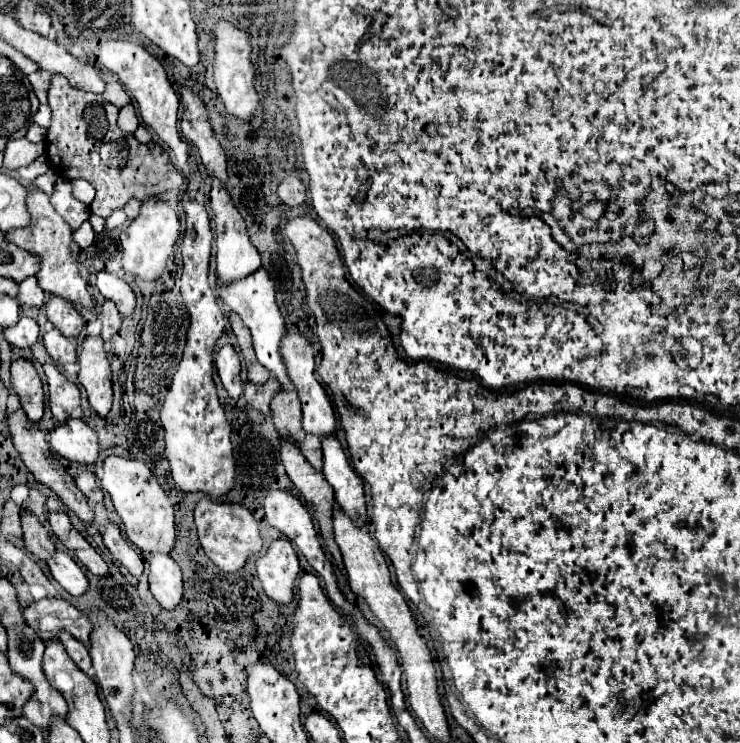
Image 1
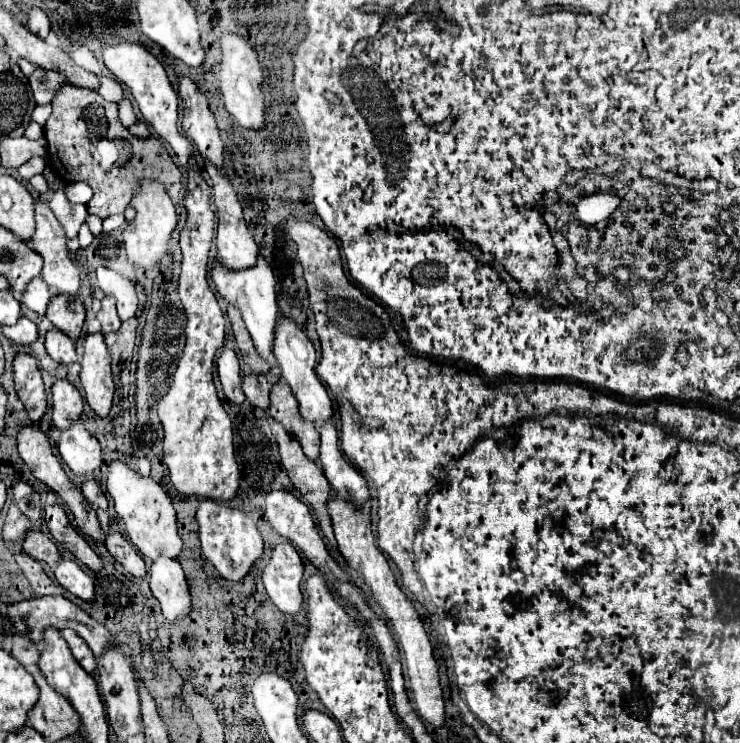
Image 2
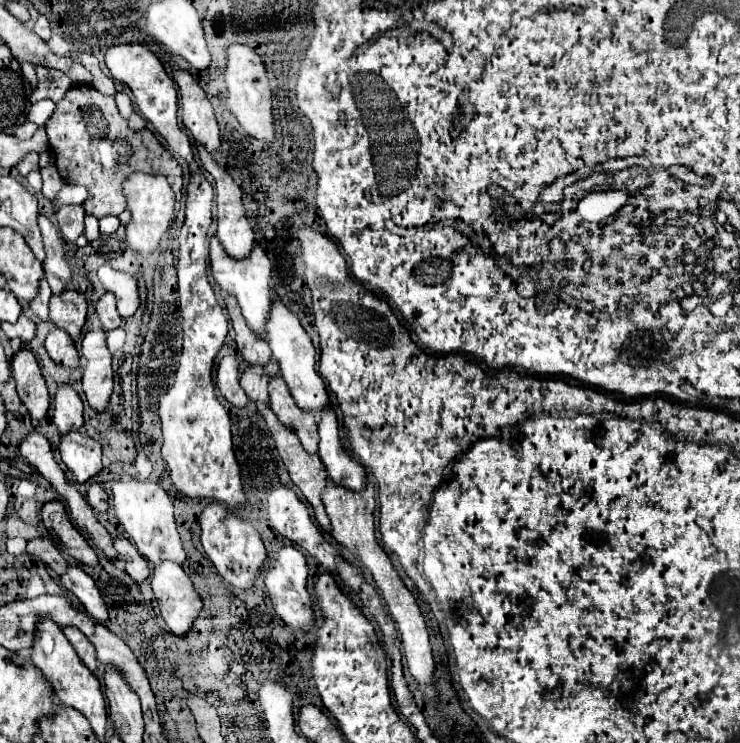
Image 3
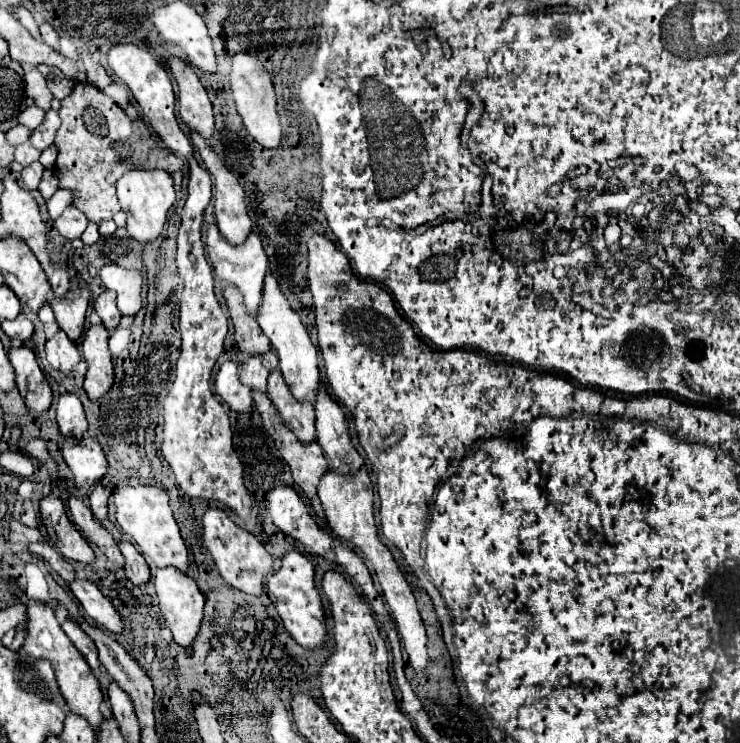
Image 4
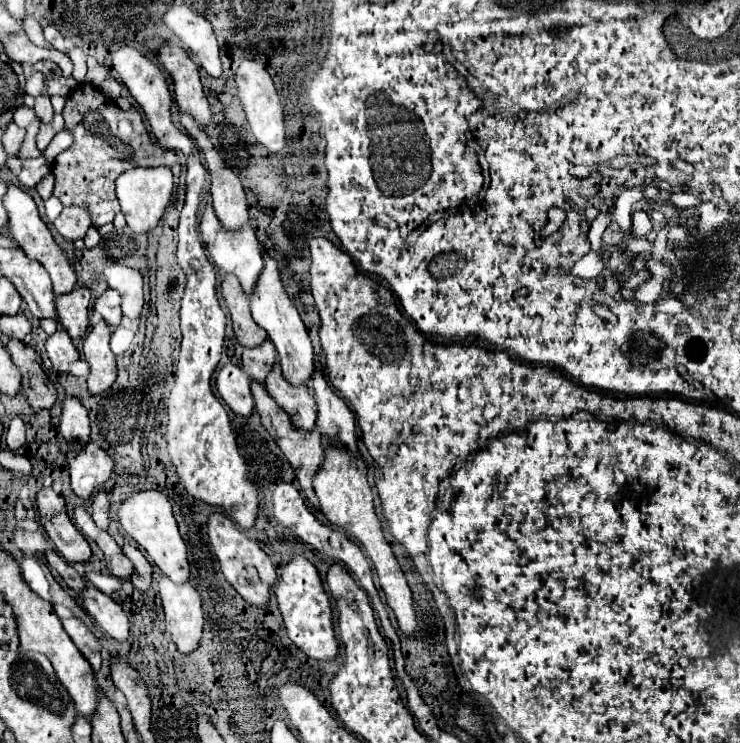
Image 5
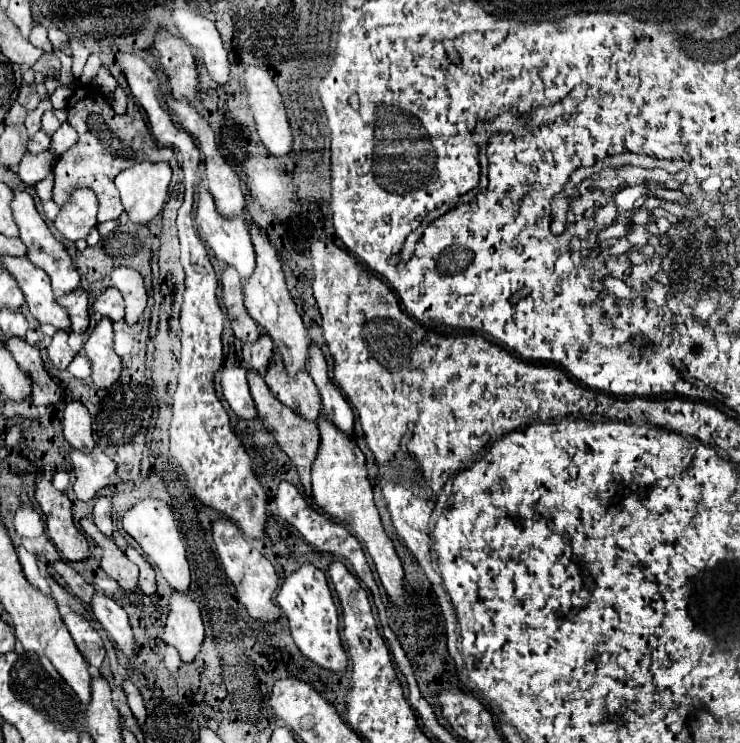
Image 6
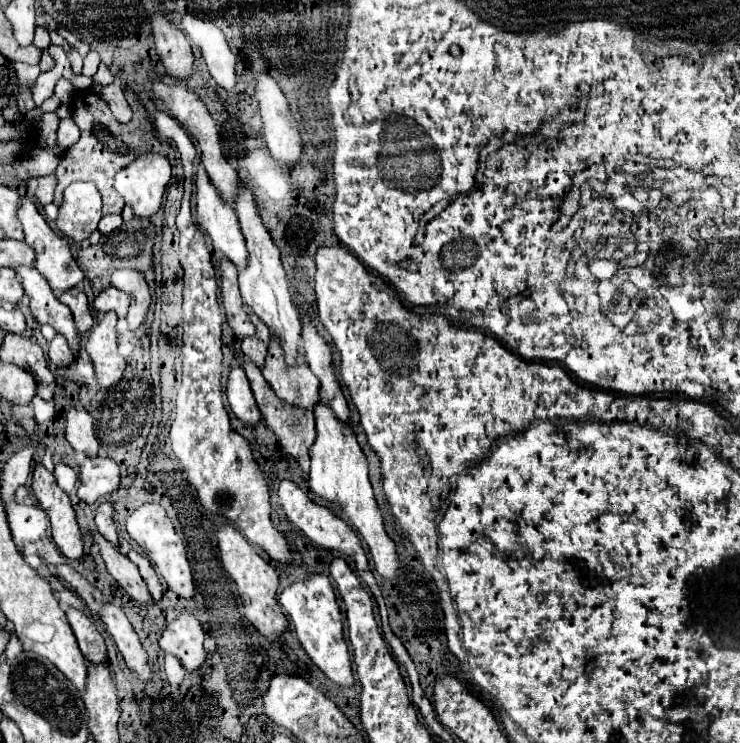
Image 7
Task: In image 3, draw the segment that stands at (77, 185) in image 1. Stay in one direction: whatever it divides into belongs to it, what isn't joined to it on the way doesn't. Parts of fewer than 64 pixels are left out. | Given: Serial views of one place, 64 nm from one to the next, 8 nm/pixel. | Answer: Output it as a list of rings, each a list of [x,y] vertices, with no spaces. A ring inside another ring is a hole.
[[[64,184],[62,190],[56,194],[56,198],[52,200],[52,204],[54,204],[54,214],[56,214],[56,204],[60,204],[60,206],[62,206],[62,204],[80,204],[80,202],[86,200],[86,196],[88,196],[86,188]]]

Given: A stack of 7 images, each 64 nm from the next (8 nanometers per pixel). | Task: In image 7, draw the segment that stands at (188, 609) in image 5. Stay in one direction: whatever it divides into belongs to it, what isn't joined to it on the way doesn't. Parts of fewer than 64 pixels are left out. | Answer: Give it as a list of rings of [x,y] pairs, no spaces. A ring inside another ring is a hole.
[[[182,612],[160,636],[160,648],[166,654],[176,656],[188,672],[200,670],[206,660],[206,650],[202,642],[202,626],[190,612]]]

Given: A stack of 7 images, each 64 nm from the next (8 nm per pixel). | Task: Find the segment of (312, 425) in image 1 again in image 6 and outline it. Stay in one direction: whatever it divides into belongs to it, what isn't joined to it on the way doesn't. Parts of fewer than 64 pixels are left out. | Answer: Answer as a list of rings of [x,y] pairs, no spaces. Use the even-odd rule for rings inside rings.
[[[244,208],[244,220],[246,220],[248,230],[252,232],[252,244],[256,250],[256,270],[252,272],[252,276],[244,280],[244,304],[246,304],[248,314],[268,332],[276,350],[282,354],[288,376],[296,376],[298,370],[308,366],[308,332],[286,288],[286,278],[284,278],[276,250],[272,250],[272,244],[268,242],[268,238],[254,224],[248,208]]]

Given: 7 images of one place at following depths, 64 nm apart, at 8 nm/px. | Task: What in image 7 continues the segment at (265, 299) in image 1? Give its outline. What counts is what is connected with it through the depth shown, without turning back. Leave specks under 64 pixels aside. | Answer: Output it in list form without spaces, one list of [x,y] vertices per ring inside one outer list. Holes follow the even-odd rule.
[[[202,166],[198,168],[198,174],[196,174],[196,216],[198,216],[200,228],[208,232],[208,236],[212,240],[212,248],[218,248],[218,252],[224,254],[228,260],[232,260],[232,264],[236,264],[238,268],[244,268],[248,262],[248,250],[244,244],[244,236],[240,232],[236,212],[232,210],[232,206],[228,206],[224,200],[220,200],[216,186],[212,186],[208,172]]]

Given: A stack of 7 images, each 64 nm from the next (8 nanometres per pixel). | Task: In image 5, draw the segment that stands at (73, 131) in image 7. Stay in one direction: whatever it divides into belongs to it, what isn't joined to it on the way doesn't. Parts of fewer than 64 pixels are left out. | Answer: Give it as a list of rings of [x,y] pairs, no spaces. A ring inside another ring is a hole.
[[[60,130],[60,132],[52,138],[52,142],[48,144],[48,148],[44,150],[44,156],[46,156],[48,160],[54,160],[60,152],[64,152],[66,148],[70,148],[72,142],[74,142],[74,138],[72,138],[70,130]]]

